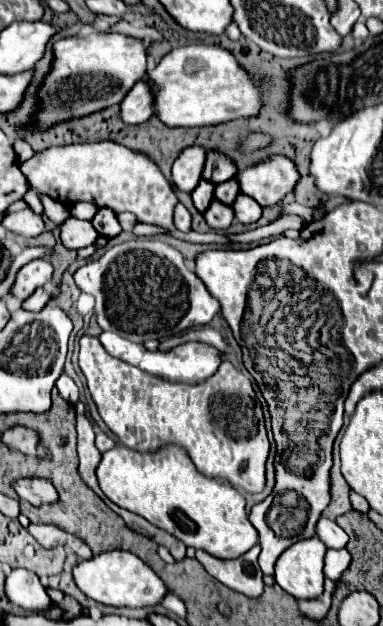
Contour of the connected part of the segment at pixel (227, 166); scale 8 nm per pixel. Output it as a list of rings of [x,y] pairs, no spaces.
[[[211,150],[207,154],[207,162],[205,162],[205,170],[203,170],[203,178],[213,182],[213,184],[221,184],[225,180],[231,180],[237,174],[237,166],[231,158],[227,158],[221,152]]]

